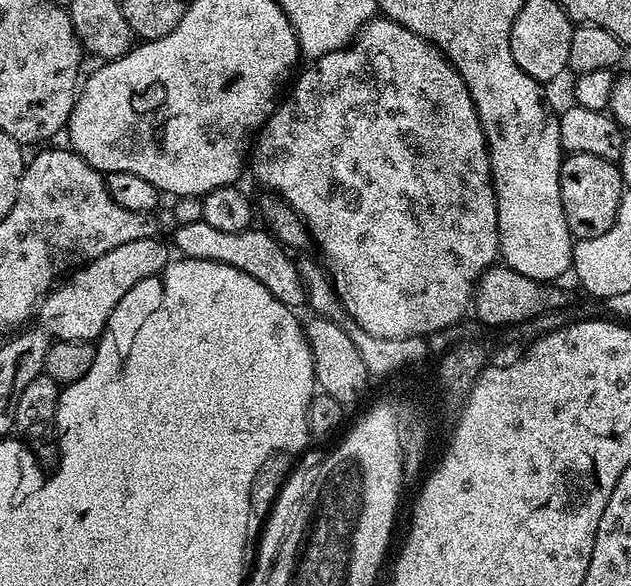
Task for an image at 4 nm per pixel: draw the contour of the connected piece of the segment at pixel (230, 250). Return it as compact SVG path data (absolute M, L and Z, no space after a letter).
M203 220L194 224L179 224L172 234L171 245L180 249L185 258L194 260L214 260L218 264L230 264L230 268L238 268L238 272L246 272L246 276L254 276L266 292L270 292L282 304L293 308L303 307L306 302L304 279L301 278L297 263L287 258L285 247L281 246L267 229L249 228L242 232L221 232L206 224Z

